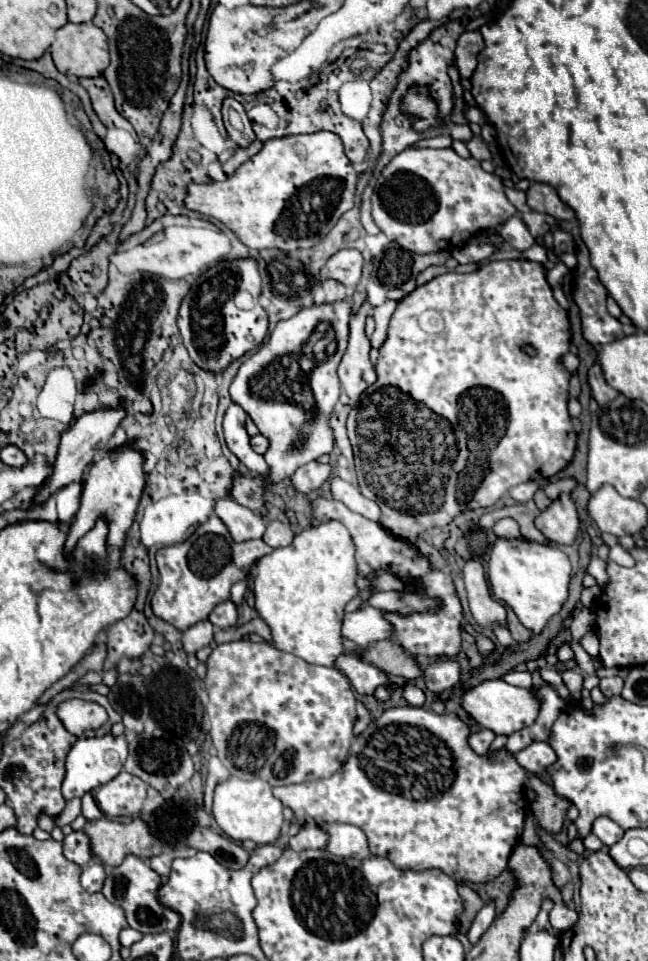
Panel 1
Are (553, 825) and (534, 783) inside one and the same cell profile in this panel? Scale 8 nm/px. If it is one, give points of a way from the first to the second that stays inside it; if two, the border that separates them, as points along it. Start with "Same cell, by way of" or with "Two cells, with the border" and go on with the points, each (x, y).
Same cell, by way of (547, 804)

